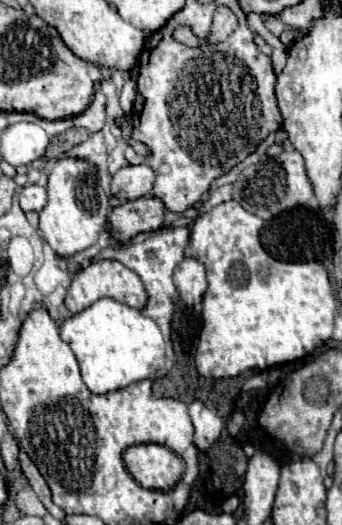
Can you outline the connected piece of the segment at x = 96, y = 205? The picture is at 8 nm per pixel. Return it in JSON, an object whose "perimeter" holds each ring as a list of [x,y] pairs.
{"perimeter":[[[73,157],[57,159],[47,183],[49,201],[39,213],[39,231],[41,237],[49,243],[49,247],[59,257],[71,257],[91,245],[97,243],[99,233],[105,229],[107,213],[109,213],[109,199],[99,183],[97,169]]]}

